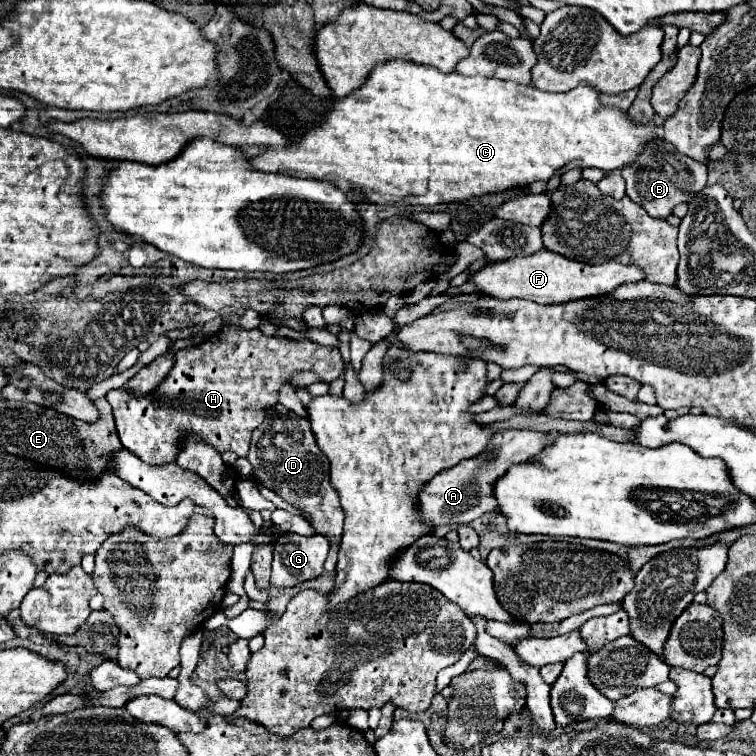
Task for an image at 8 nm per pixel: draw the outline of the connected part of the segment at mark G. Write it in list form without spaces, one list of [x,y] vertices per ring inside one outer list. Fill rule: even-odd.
[[[285,532],[273,542],[273,574],[275,586],[295,586],[317,578],[329,552],[325,536],[301,536]]]

